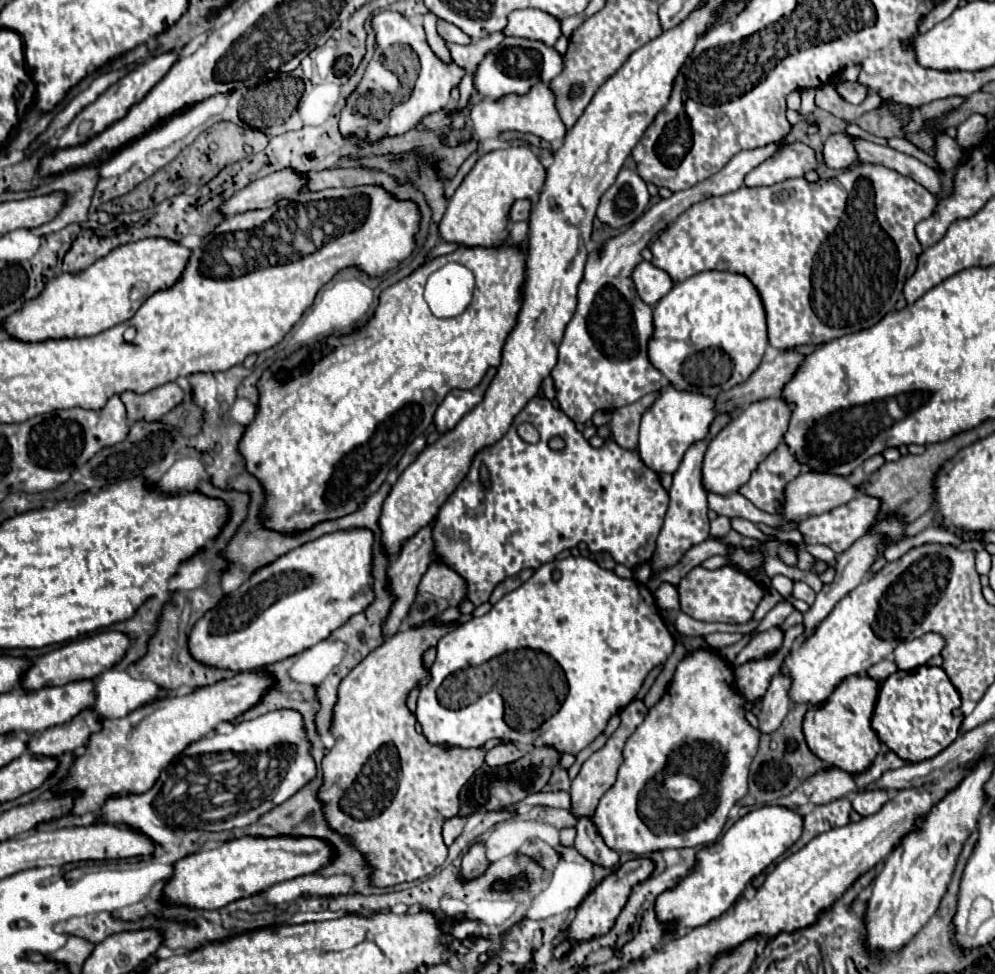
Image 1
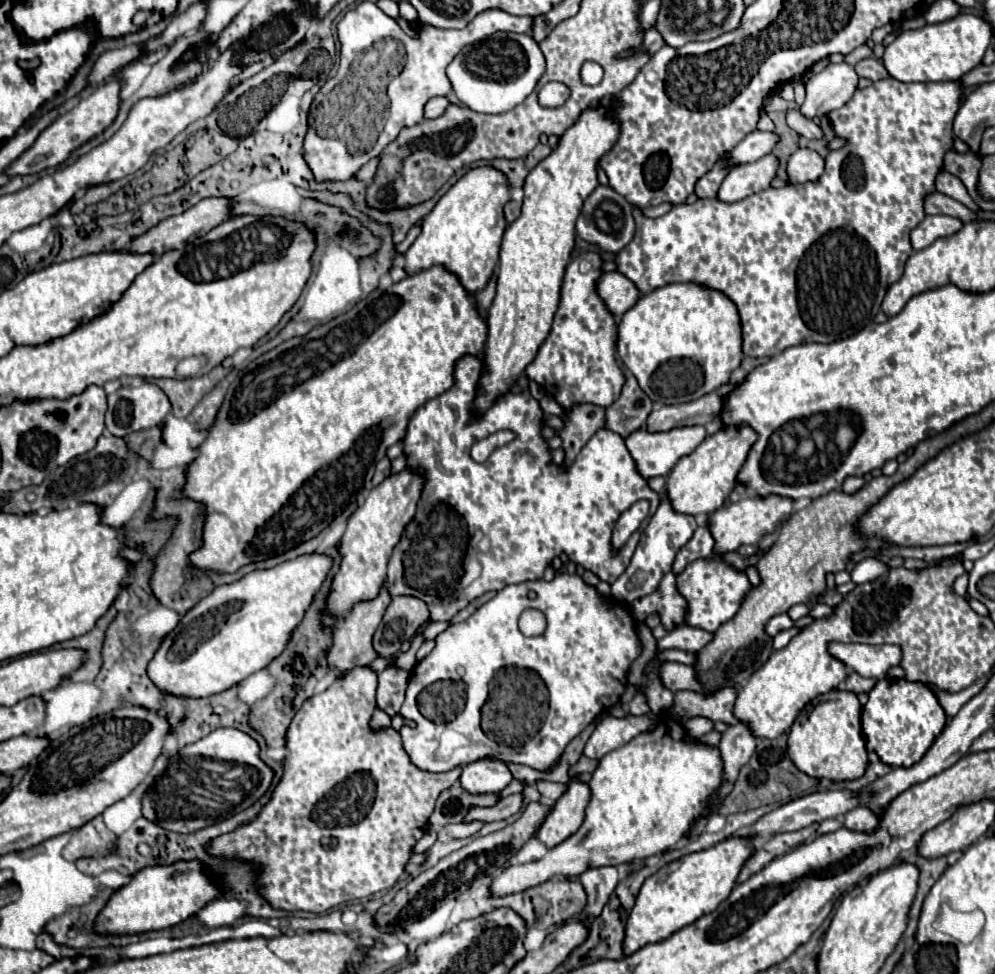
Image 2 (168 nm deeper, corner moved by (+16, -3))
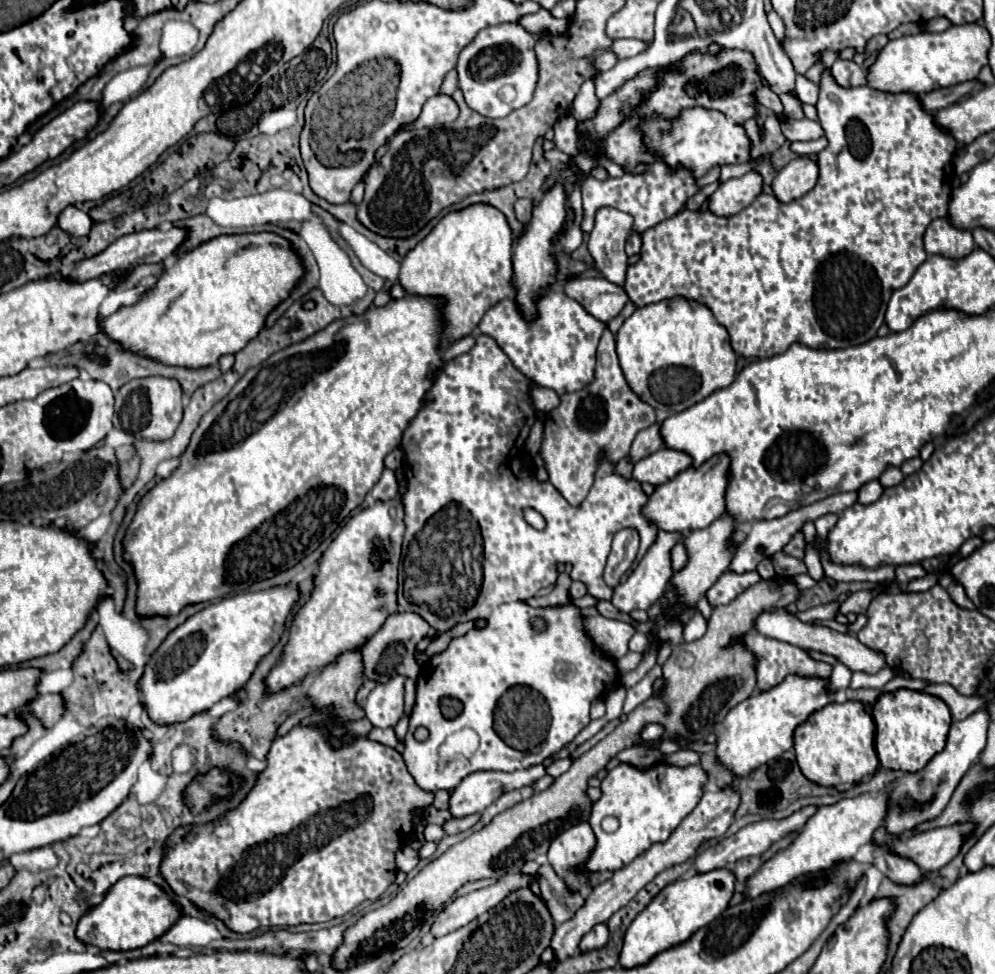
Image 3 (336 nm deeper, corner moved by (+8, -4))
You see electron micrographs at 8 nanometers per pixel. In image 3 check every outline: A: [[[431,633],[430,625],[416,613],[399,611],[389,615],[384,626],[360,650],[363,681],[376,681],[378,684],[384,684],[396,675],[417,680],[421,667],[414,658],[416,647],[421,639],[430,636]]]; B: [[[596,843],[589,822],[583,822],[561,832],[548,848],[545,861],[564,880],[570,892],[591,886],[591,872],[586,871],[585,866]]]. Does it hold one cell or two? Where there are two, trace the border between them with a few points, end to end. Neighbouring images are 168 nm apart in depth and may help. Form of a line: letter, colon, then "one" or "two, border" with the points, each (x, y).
A: one
B: one

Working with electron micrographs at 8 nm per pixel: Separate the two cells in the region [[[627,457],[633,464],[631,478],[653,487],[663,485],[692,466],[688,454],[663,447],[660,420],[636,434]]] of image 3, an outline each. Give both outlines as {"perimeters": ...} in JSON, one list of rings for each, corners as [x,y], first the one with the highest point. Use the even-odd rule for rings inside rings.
{"perimeters":[[[[660,420],[656,424],[647,427],[636,434],[630,452],[627,457],[632,464],[638,463],[640,459],[656,453],[663,446],[662,437],[660,437]]],[[[662,446],[656,453],[633,464],[631,478],[640,484],[648,483],[656,487],[670,481],[691,466],[692,458],[688,454]]]]}

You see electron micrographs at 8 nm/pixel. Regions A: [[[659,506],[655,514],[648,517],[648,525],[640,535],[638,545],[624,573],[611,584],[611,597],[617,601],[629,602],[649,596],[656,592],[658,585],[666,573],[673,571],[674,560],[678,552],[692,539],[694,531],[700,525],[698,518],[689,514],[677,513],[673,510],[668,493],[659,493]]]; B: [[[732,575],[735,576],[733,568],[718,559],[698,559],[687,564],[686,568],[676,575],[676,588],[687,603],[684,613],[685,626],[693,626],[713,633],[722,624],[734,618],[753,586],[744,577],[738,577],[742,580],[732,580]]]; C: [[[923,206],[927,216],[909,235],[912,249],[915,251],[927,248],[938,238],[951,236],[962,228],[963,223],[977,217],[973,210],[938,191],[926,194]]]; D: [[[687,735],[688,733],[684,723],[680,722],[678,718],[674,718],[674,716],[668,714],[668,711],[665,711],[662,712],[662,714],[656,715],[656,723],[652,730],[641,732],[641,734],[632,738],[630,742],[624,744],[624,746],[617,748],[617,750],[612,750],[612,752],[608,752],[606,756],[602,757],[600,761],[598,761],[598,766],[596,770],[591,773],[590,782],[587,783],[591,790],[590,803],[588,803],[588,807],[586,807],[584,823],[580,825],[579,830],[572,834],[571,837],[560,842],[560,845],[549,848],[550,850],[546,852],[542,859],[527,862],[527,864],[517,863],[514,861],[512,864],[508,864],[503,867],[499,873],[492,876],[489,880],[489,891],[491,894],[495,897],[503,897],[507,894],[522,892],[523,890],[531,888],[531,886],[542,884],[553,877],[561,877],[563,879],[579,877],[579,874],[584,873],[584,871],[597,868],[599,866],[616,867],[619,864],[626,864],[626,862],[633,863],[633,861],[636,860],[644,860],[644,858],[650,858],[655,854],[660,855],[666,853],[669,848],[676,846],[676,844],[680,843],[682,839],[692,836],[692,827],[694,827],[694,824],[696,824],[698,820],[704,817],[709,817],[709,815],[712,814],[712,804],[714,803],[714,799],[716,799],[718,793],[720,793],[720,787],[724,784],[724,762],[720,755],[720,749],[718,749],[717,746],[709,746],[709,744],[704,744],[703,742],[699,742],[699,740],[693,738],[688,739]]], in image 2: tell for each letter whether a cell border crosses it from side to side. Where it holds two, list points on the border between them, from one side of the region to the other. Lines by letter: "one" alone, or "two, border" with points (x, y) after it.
A: one
B: one
C: two, border (927, 215), (946, 213), (956, 217), (962, 223)
D: one

